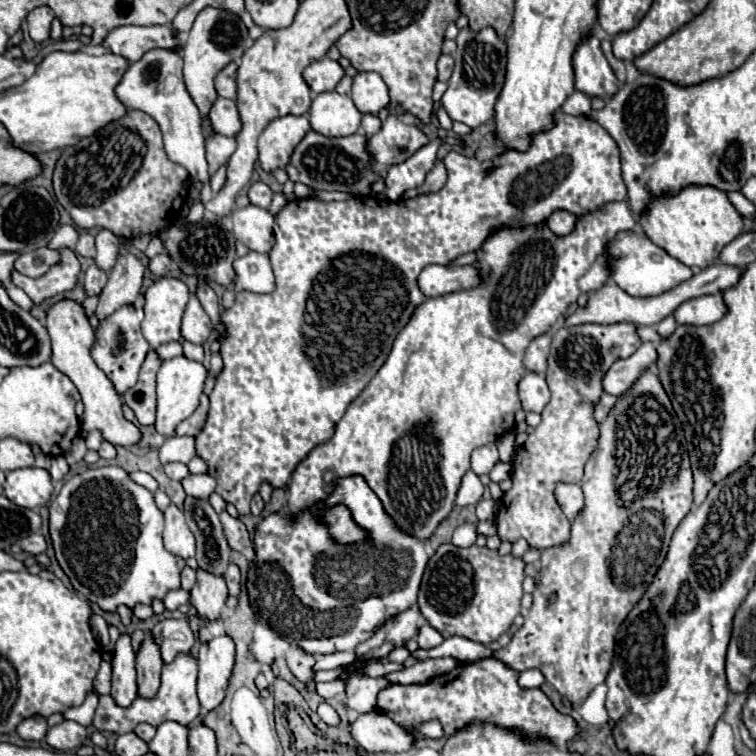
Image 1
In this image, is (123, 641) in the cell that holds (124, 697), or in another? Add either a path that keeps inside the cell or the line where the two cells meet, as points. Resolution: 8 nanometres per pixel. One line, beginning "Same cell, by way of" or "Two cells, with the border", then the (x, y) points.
Same cell, by way of (122, 696), (126, 671)

